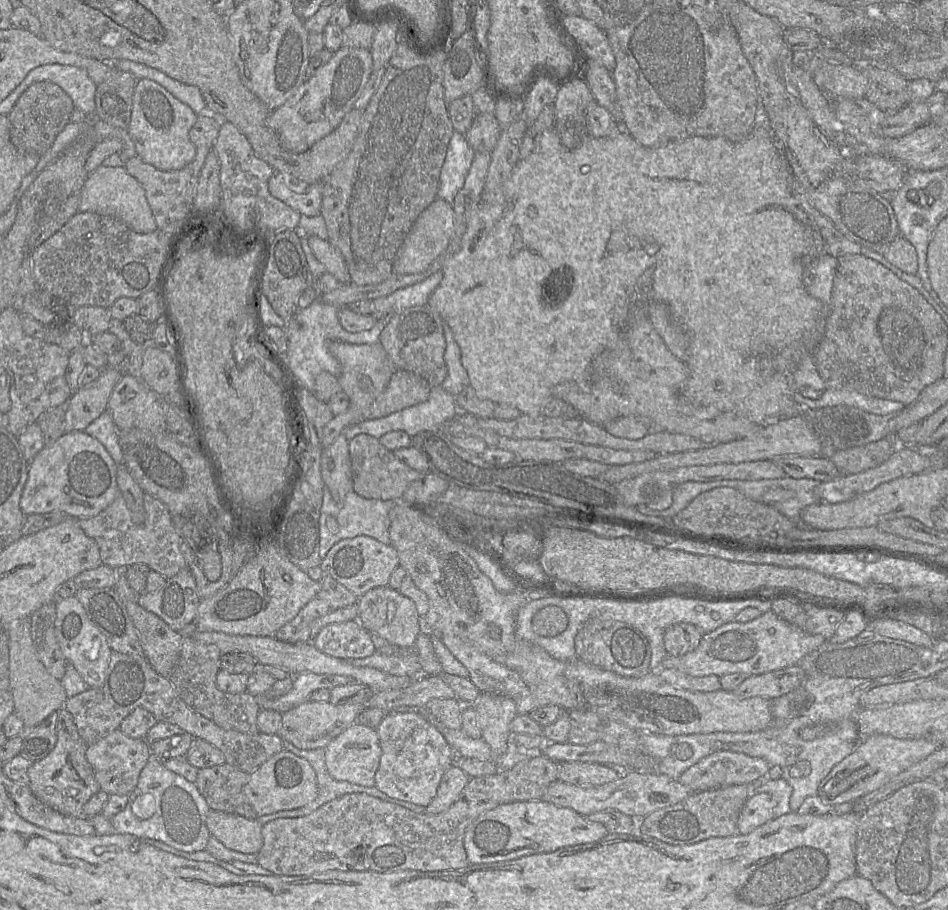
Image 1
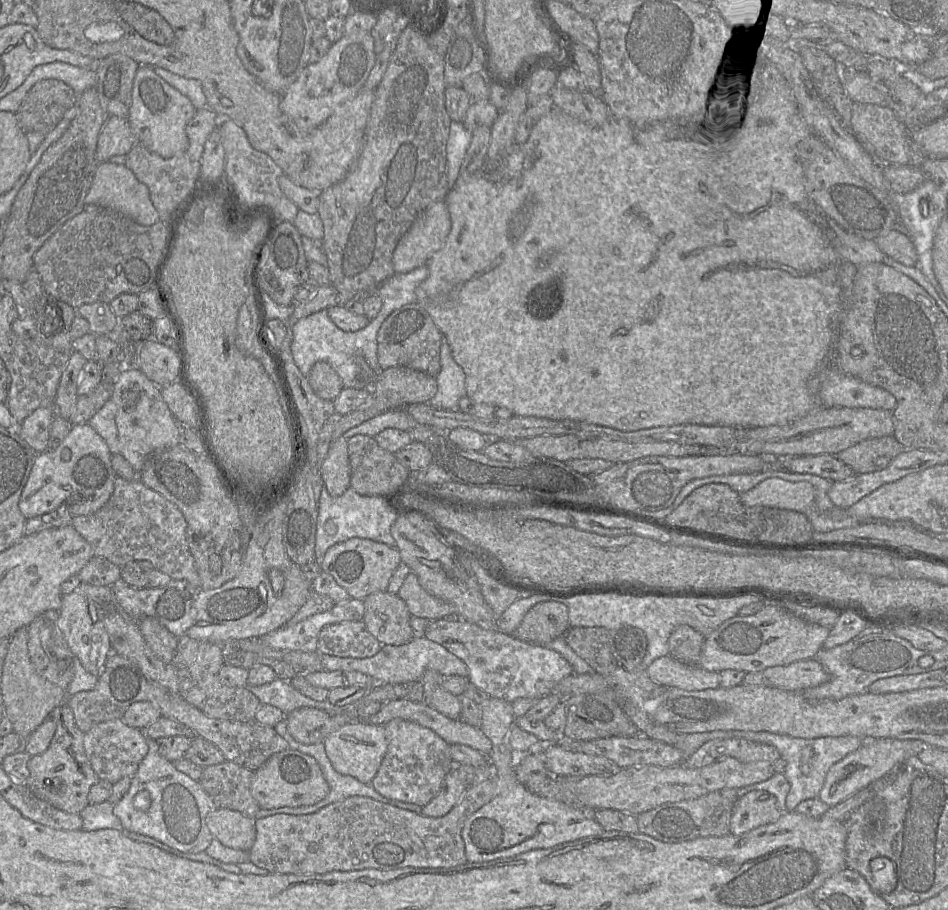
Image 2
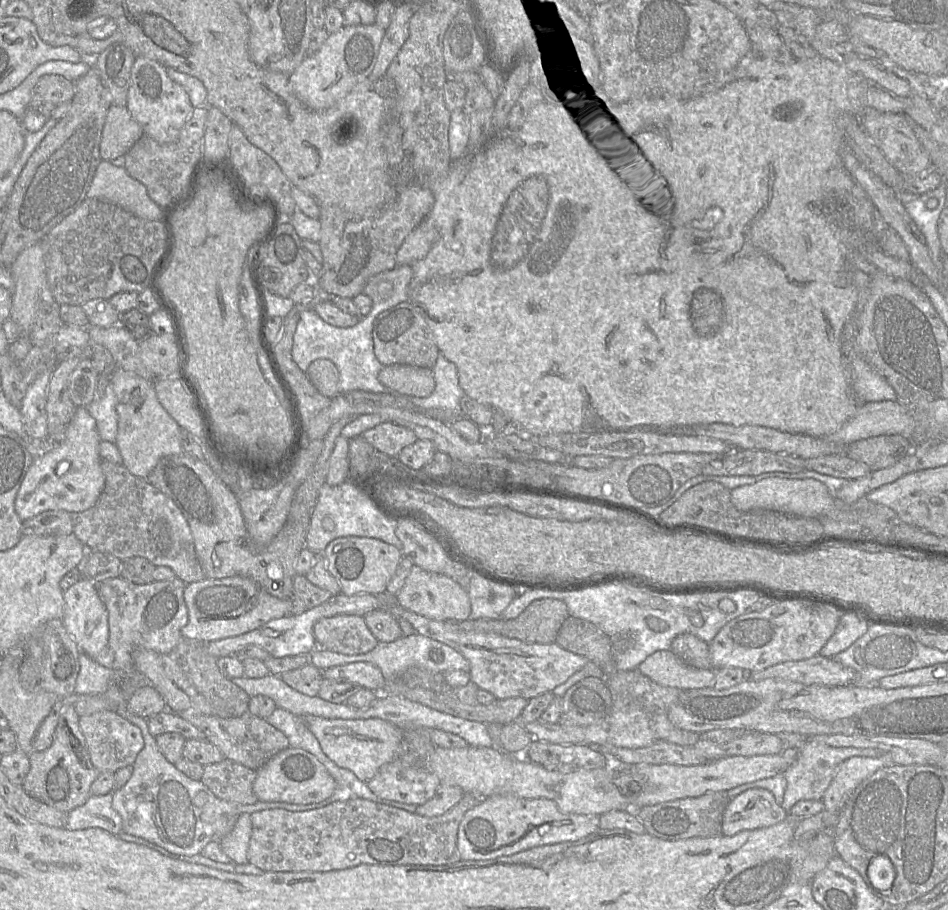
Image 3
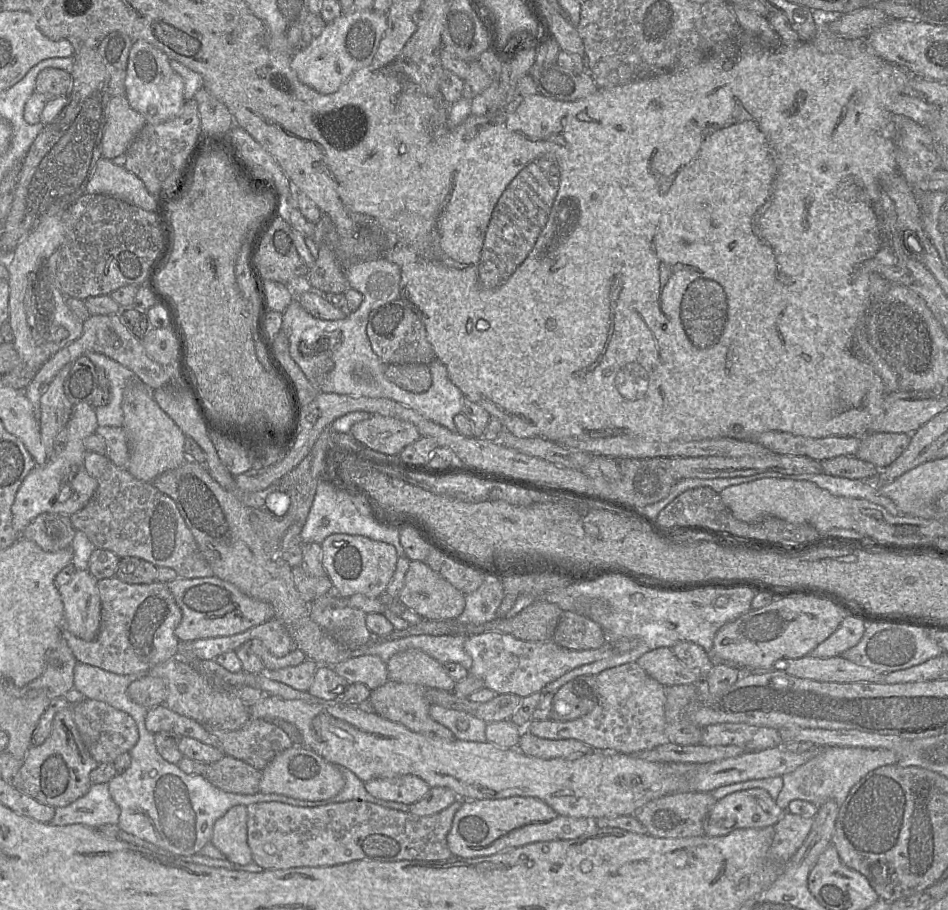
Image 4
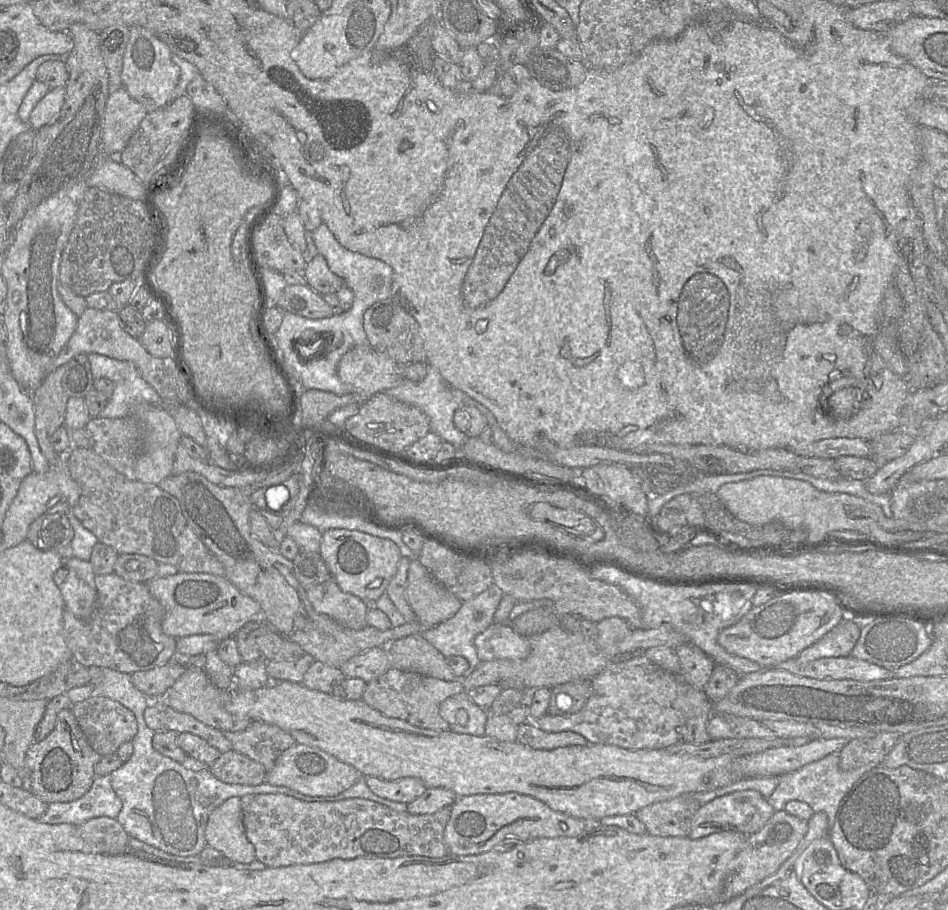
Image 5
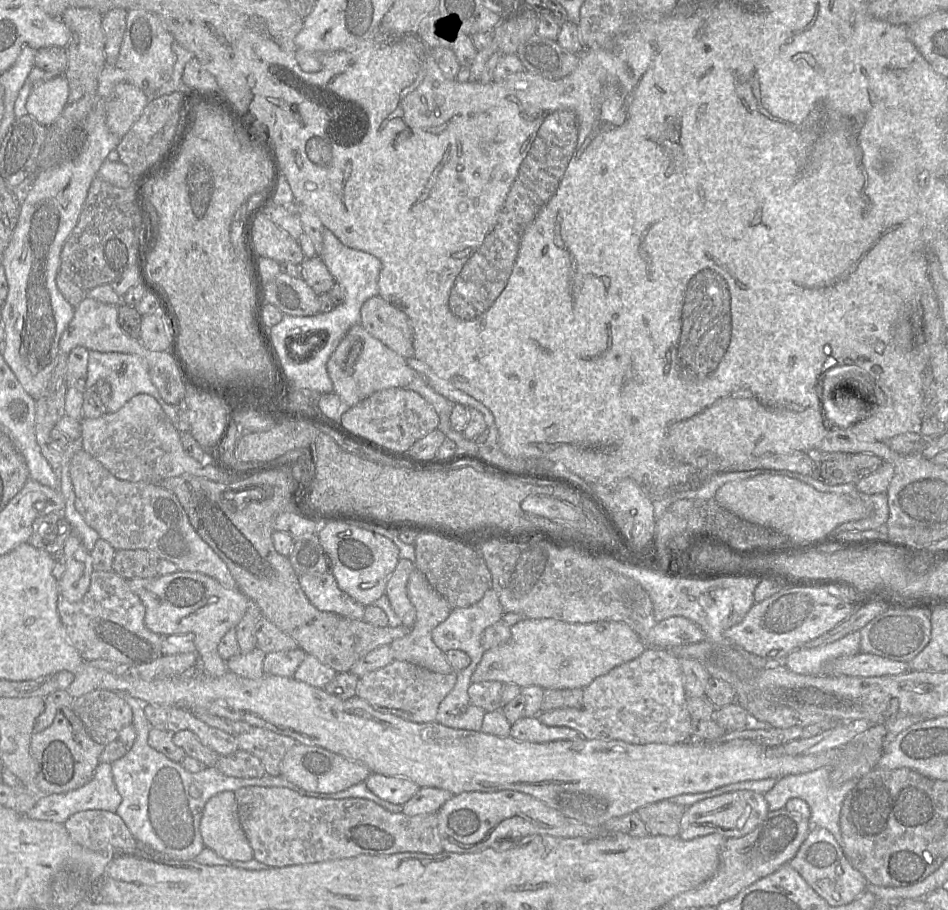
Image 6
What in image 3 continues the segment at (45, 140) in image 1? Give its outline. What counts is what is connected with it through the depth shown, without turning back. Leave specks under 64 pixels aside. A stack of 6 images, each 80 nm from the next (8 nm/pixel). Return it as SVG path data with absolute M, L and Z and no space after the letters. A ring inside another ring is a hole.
M58 74L41 76L32 89L29 109L44 115L47 120L64 102L71 102L75 94L74 82Z

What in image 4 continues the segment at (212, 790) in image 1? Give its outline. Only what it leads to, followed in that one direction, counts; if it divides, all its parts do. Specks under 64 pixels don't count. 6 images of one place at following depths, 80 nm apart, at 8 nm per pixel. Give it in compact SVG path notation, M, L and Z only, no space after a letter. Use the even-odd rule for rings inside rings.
M224 755L219 761L206 766L204 777L214 787L224 792L252 795L260 792L259 784L262 776L261 772L262 771L255 769L241 760Z

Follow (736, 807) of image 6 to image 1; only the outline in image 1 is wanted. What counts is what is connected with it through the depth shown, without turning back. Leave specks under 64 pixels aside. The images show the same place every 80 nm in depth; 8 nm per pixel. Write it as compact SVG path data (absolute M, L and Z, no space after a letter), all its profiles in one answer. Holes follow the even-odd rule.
M761 792L750 795L739 815L737 834L748 834L774 819L776 805L777 800L770 793Z

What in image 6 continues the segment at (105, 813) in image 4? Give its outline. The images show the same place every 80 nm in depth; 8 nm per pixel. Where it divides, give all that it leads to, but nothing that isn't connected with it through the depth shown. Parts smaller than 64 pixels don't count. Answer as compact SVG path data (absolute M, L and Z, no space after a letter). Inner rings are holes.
M99 763L92 779L76 790L59 794L39 795L36 805L25 814L34 820L51 821L64 824L70 816L86 810L104 810L116 813L122 802L122 796L116 789L112 767L109 763Z

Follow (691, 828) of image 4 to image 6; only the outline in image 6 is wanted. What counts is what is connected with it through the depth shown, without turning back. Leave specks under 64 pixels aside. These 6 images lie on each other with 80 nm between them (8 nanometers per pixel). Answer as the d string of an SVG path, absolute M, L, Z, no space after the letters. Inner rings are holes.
M669 799L639 808L638 817L645 823L649 835L678 836L686 807Z

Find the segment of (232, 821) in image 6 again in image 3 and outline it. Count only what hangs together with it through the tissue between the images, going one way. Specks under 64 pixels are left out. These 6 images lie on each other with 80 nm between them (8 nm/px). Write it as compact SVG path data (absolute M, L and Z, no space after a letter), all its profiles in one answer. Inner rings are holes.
M242 813L238 816L233 830L220 840L222 851L232 860L231 863L247 864L248 849L252 832L250 814Z

